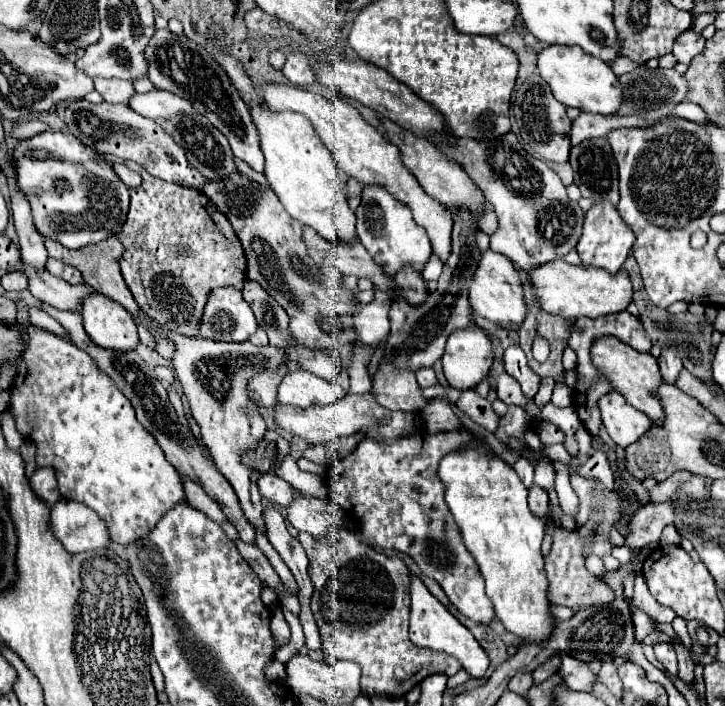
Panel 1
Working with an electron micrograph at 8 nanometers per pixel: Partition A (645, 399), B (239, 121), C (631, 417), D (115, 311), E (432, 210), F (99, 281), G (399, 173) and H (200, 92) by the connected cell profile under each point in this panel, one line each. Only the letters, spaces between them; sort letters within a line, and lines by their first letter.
A
B H
C
D
E G
F

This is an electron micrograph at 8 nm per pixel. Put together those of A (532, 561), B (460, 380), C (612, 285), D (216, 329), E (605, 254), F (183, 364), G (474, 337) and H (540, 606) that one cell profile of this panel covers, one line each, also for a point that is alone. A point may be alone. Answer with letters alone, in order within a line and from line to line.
A H
B G
C
D
E
F

